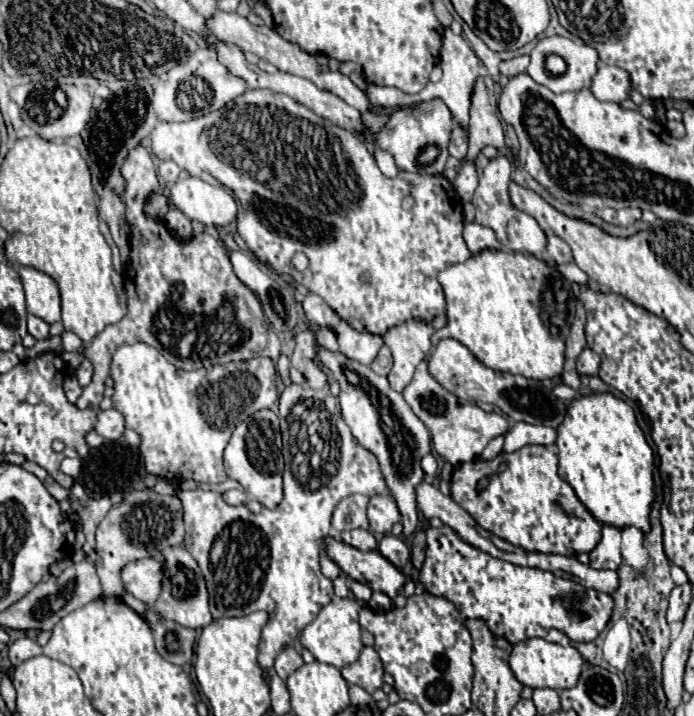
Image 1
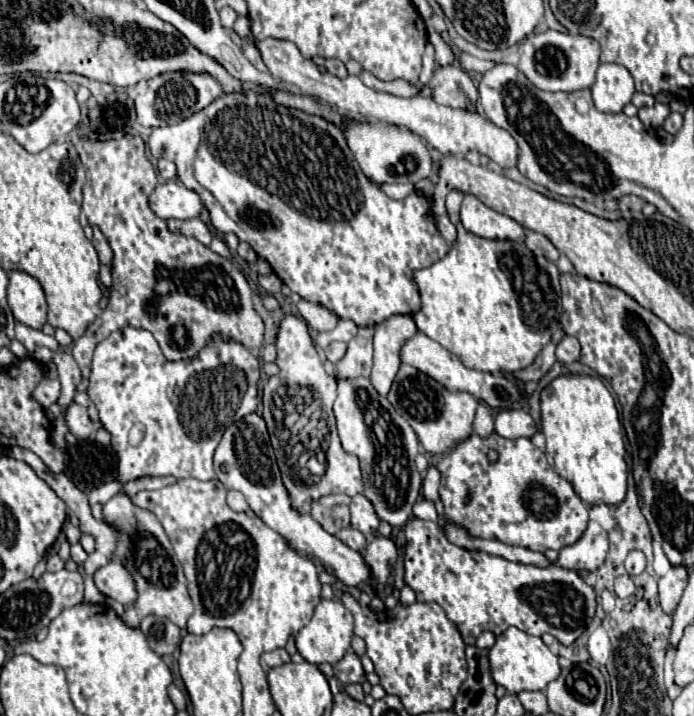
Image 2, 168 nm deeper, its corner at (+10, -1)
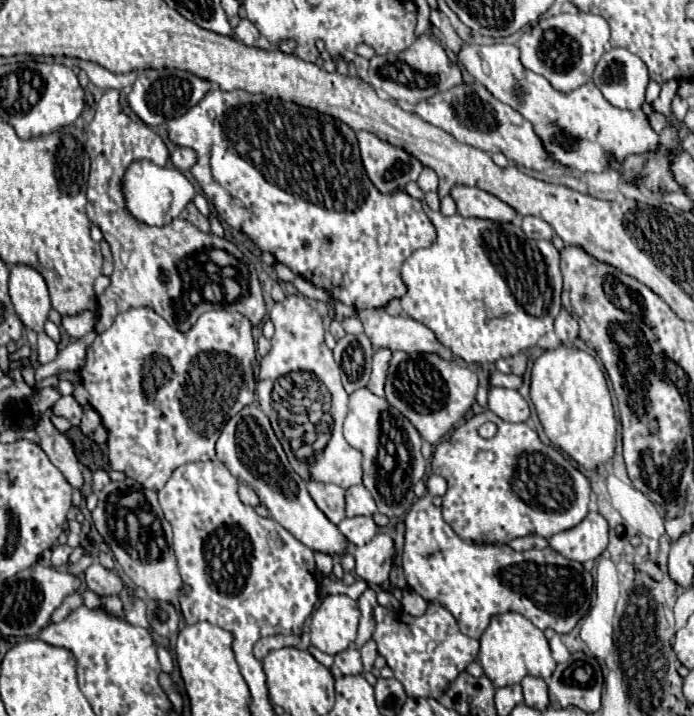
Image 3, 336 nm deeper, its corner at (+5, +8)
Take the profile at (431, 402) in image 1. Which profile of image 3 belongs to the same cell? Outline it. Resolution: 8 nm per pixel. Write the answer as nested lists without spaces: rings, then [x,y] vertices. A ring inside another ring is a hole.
[[[393,352],[385,384],[385,398],[403,412],[419,434],[437,444],[473,406],[477,394],[477,376],[461,364],[447,362],[435,354]]]

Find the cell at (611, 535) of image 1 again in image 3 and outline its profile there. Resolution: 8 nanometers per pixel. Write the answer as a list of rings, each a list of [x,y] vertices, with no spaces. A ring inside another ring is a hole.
[[[589,512],[581,524],[549,538],[551,548],[575,562],[597,560],[609,542],[607,520],[599,512]]]

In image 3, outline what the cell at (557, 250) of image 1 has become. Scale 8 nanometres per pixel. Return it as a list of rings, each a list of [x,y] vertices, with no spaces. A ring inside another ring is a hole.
[[[525,216],[523,218],[523,232],[527,236],[531,236],[533,240],[551,240],[553,238],[553,228],[537,216]]]

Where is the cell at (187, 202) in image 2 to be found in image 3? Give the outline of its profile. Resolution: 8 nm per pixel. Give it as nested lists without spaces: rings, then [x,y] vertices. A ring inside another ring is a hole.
[[[147,160],[131,164],[131,168],[125,172],[123,188],[127,196],[127,210],[139,220],[149,226],[163,226],[171,218],[179,216],[189,202],[195,198],[193,184],[175,168],[159,168]]]

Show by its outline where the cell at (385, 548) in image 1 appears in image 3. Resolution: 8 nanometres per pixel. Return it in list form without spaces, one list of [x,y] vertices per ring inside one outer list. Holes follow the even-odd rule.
[[[379,532],[369,544],[355,548],[355,574],[371,586],[389,588],[389,572],[395,556],[395,542],[387,532]]]

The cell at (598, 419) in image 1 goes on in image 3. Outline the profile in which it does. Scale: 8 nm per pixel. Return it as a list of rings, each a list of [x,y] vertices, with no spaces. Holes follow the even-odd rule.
[[[565,346],[541,354],[535,360],[531,370],[531,400],[535,404],[541,426],[553,446],[569,454],[585,470],[597,470],[599,464],[611,462],[617,446],[617,418],[615,418],[615,408],[613,408],[605,374],[591,354],[575,348],[565,348]]]

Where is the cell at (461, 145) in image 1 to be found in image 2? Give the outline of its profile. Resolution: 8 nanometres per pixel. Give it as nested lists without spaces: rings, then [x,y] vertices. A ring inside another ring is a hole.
[[[264,39],[258,43],[258,49],[262,53],[262,59],[268,67],[268,71],[284,81],[286,85],[294,87],[296,91],[302,91],[304,95],[312,95],[332,107],[338,107],[340,111],[348,111],[350,115],[362,115],[366,119],[378,119],[386,121],[398,127],[408,127],[412,133],[422,137],[426,145],[434,147],[442,155],[460,155],[464,157],[466,153],[478,153],[486,155],[492,161],[496,161],[502,169],[516,167],[518,163],[518,143],[506,129],[498,129],[490,119],[482,117],[476,111],[468,109],[454,109],[446,105],[438,105],[436,101],[428,97],[412,97],[412,99],[402,99],[394,97],[388,93],[380,93],[374,89],[368,89],[358,77],[348,75],[346,79],[338,79],[330,73],[320,73],[316,63],[310,59],[304,59],[298,51],[298,47],[292,41],[280,41],[280,39]]]

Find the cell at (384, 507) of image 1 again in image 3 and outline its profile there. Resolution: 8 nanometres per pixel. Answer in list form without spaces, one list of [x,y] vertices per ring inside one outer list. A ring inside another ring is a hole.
[[[363,484],[349,488],[347,496],[345,496],[345,502],[347,502],[345,510],[347,510],[349,518],[353,518],[353,516],[373,516],[377,512],[375,500]]]

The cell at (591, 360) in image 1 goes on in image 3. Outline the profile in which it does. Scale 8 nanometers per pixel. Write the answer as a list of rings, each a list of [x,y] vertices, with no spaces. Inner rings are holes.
[[[561,310],[561,314],[557,316],[557,320],[555,320],[555,334],[559,336],[559,340],[563,344],[571,344],[571,342],[577,340],[579,324],[567,310]]]

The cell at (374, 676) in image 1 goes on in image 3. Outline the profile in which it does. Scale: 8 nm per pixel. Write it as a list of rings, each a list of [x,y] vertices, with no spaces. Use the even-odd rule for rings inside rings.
[[[353,646],[343,650],[343,652],[339,652],[339,654],[334,656],[334,664],[330,670],[334,678],[361,674],[361,670],[363,670],[361,654]]]

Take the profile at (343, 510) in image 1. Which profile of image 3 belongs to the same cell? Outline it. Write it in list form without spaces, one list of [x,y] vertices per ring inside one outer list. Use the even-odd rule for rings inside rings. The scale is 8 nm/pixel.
[[[315,480],[307,482],[307,490],[319,510],[333,522],[339,524],[345,518],[345,488],[337,484],[321,484]]]

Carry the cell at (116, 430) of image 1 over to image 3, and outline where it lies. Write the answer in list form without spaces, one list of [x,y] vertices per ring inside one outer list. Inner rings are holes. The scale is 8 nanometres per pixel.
[[[61,396],[61,398],[55,402],[53,412],[55,412],[57,416],[67,418],[73,426],[79,426],[79,424],[81,424],[81,416],[83,416],[83,406],[81,406],[73,396]]]

